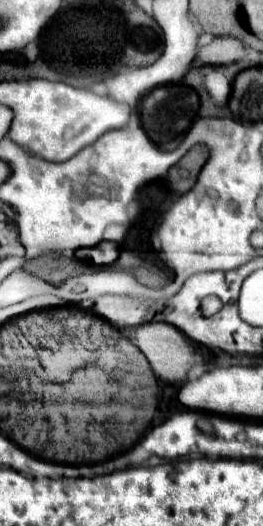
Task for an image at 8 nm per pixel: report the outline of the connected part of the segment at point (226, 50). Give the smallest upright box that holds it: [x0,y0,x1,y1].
[197,37,247,65]

